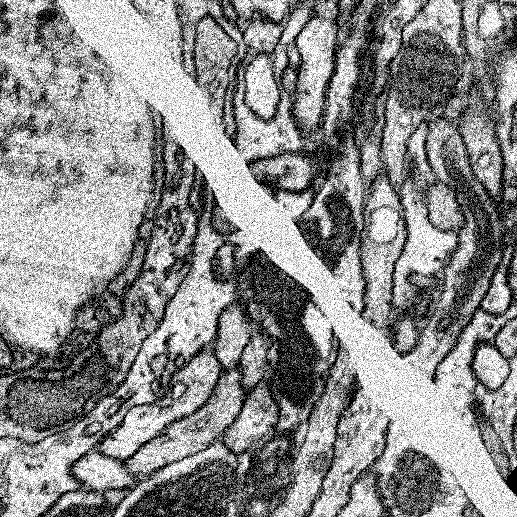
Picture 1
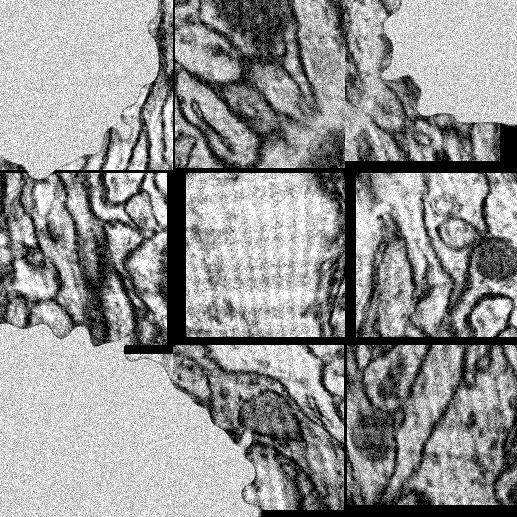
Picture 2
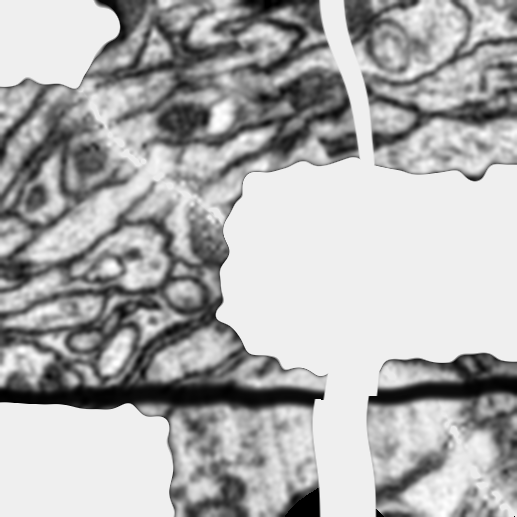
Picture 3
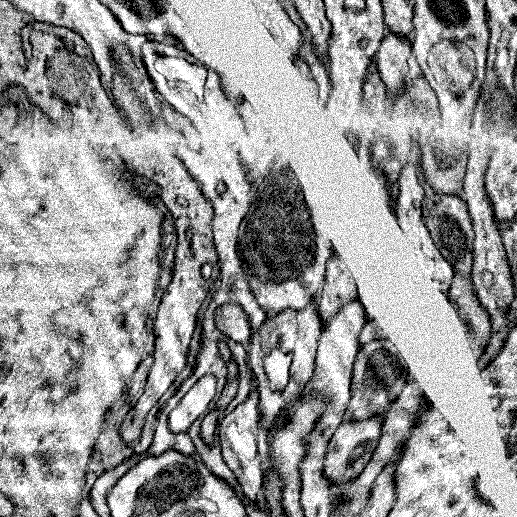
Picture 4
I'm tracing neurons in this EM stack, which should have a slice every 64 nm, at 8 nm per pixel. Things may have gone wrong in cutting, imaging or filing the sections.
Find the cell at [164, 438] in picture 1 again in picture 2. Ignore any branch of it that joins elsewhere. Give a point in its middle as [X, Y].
[243, 99]

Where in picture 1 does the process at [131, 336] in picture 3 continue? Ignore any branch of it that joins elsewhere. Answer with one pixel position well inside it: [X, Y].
[263, 96]

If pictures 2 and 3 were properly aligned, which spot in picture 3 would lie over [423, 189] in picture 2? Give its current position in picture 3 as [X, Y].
[440, 67]

